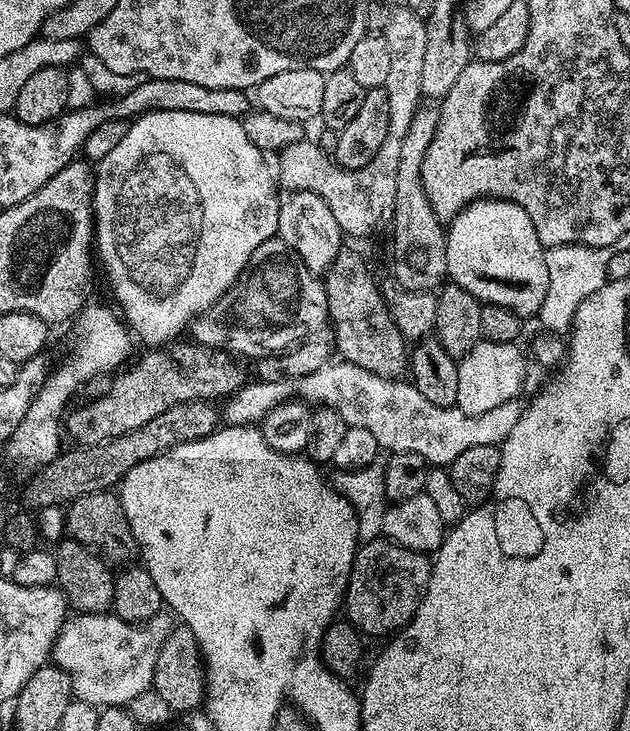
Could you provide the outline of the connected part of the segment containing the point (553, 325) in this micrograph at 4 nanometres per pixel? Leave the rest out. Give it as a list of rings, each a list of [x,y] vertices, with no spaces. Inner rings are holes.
[[[585,244],[554,246],[545,251],[546,270],[550,270],[550,286],[546,290],[546,302],[542,302],[538,313],[538,321],[545,328],[545,333],[571,333],[578,306],[582,306],[582,302],[599,291],[609,279],[607,267],[612,254],[612,248],[588,248]]]

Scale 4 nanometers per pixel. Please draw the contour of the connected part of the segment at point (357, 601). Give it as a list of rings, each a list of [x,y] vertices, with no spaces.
[[[387,538],[363,541],[357,547],[356,557],[348,570],[343,615],[365,637],[391,637],[407,626],[418,610],[420,599],[428,588],[429,571],[430,560],[423,552],[403,548]]]

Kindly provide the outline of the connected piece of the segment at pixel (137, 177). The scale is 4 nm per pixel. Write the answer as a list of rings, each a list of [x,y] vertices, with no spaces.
[[[164,110],[162,112],[146,112],[142,116],[135,117],[125,127],[124,137],[118,142],[118,146],[114,146],[110,150],[110,154],[106,154],[104,160],[99,161],[98,167],[94,172],[94,191],[92,193],[92,207],[94,209],[94,248],[98,253],[98,260],[104,263],[104,268],[108,271],[108,280],[112,283],[112,292],[116,295],[116,300],[120,303],[119,311],[122,313],[123,319],[126,321],[127,327],[131,329],[137,337],[141,336],[142,339],[148,343],[148,346],[167,346],[177,339],[176,336],[180,331],[187,329],[192,321],[200,316],[204,311],[209,308],[214,301],[222,294],[226,294],[226,290],[234,281],[244,273],[244,268],[250,262],[250,254],[254,254],[254,250],[258,250],[258,246],[262,246],[262,242],[273,239],[277,235],[276,227],[278,226],[278,210],[280,209],[281,193],[278,191],[278,180],[272,172],[268,169],[265,153],[258,150],[258,146],[254,146],[254,142],[250,142],[250,138],[246,138],[246,130],[243,123],[237,117],[223,116],[222,114],[190,114],[184,110]]]

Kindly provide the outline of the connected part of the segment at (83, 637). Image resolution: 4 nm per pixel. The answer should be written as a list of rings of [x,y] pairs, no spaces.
[[[161,610],[142,624],[131,624],[108,612],[86,612],[73,615],[64,621],[52,644],[51,659],[72,675],[72,691],[75,699],[97,706],[128,706],[138,694],[152,688],[158,654],[172,633],[174,620],[167,611]]]

